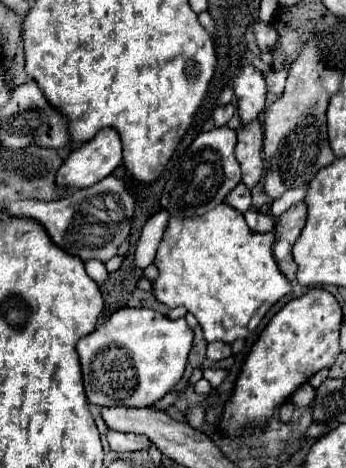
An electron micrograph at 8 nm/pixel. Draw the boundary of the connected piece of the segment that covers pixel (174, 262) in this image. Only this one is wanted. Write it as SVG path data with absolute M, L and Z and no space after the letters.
M224 203L202 217L172 217L154 261L154 265L158 267L154 295L170 309L174 309L176 305L184 305L198 319L208 343L224 341L230 345L236 339L246 339L260 325L266 311L292 291L288 279L278 269L272 257L272 243L274 233L250 231L244 215Z

